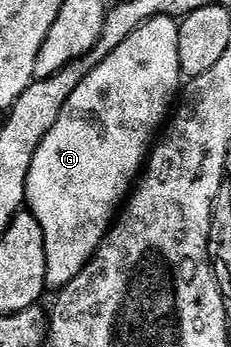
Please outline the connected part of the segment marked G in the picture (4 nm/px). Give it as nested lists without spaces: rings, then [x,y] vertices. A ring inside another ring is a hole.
[[[158,16],[145,22],[141,30],[133,30],[133,34],[129,34],[129,38],[125,38],[125,42],[121,42],[121,46],[117,46],[101,66],[91,71],[73,94],[69,94],[61,118],[57,118],[53,130],[45,134],[45,142],[41,142],[37,154],[33,154],[26,207],[37,218],[45,238],[48,289],[63,288],[85,270],[145,167],[153,141],[164,127],[181,88],[179,26],[176,17]]]

